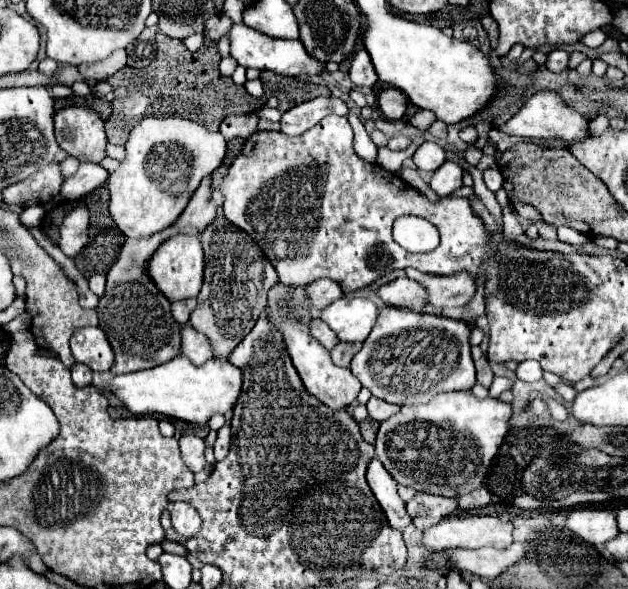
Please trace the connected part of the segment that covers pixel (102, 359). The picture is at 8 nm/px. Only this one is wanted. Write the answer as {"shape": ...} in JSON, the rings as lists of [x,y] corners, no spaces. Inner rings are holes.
{"shape":[[[99,326],[79,328],[71,338],[71,352],[77,362],[87,364],[91,370],[109,370],[113,364],[113,348],[109,346],[109,340],[105,338],[105,332]]]}

